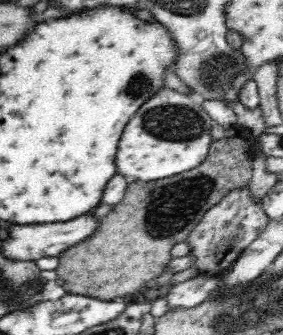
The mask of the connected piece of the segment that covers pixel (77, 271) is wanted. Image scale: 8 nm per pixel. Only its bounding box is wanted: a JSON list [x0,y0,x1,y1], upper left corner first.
[57,126,254,300]

